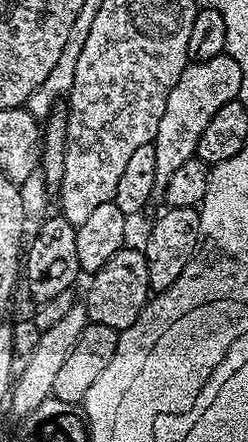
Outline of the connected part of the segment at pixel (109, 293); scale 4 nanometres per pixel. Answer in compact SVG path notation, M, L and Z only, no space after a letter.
M128 245L119 250L100 271L91 276L92 281L86 291L86 297L82 301L87 309L89 322L107 325L118 332L139 322L141 311L148 302L152 291L143 250L131 247Z

